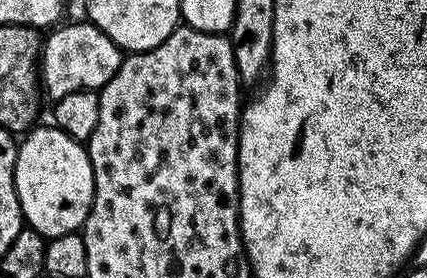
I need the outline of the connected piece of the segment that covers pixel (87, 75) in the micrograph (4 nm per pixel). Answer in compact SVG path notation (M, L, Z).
M88 21L68 23L50 30L44 36L41 48L39 79L43 84L44 94L48 98L50 95L50 100L53 101L76 91L100 92L101 88L107 85L107 81L115 77L123 58L121 48L117 47L115 41L111 41L111 37L107 37L107 33L103 33L94 23Z

